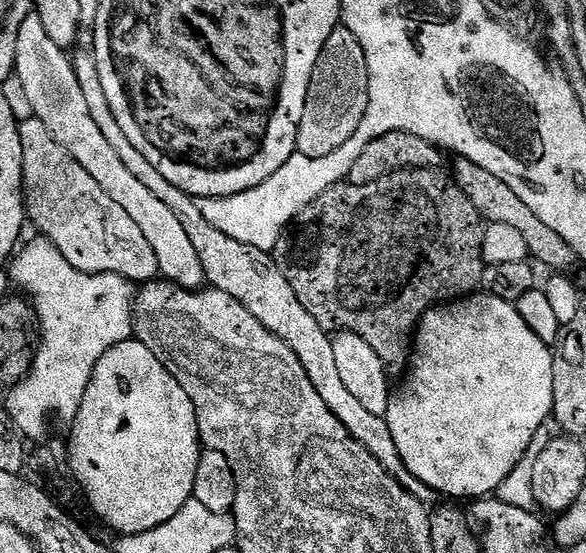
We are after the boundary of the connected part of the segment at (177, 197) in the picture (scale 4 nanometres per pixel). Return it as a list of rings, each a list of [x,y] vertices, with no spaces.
[[[91,50],[80,51],[74,55],[72,68],[78,77],[82,97],[86,97],[90,117],[94,117],[94,125],[98,125],[98,129],[102,129],[102,134],[106,136],[106,141],[110,141],[114,153],[118,153],[120,160],[126,164],[126,169],[130,169],[130,173],[134,173],[134,177],[138,177],[138,181],[142,181],[142,185],[146,185],[146,189],[150,189],[150,193],[154,193],[158,201],[163,201],[169,209],[174,209],[174,217],[182,221],[182,229],[186,229],[191,243],[194,244],[194,250],[198,253],[198,261],[202,261],[205,280],[215,290],[230,293],[234,301],[242,301],[242,305],[246,305],[246,309],[250,309],[250,313],[254,313],[254,317],[258,317],[258,321],[262,321],[262,325],[266,325],[270,333],[274,333],[282,342],[290,345],[294,357],[302,361],[302,369],[306,369],[306,377],[310,377],[310,385],[314,385],[318,397],[326,401],[326,409],[330,409],[330,413],[334,413],[334,417],[338,417],[338,421],[346,425],[350,437],[354,437],[354,441],[363,445],[376,458],[378,465],[382,465],[382,469],[386,469],[386,473],[390,473],[390,477],[399,481],[419,503],[435,504],[437,502],[435,499],[438,499],[437,492],[432,491],[430,485],[418,481],[418,477],[414,477],[414,473],[406,469],[398,453],[398,445],[394,445],[394,437],[388,428],[387,418],[370,413],[346,389],[345,382],[341,380],[337,370],[332,344],[333,336],[324,331],[322,325],[318,325],[318,321],[310,317],[310,313],[306,313],[306,305],[298,301],[294,289],[290,289],[290,281],[282,277],[271,254],[262,249],[254,249],[254,245],[242,245],[242,241],[234,241],[234,237],[226,237],[222,229],[214,229],[214,225],[210,225],[206,217],[202,217],[199,202],[182,189],[170,185],[170,181],[166,181],[166,177],[162,177],[162,173],[158,173],[158,169],[154,169],[154,165],[150,165],[150,161],[146,161],[146,157],[142,157],[142,153],[138,153],[138,149],[130,145],[130,140],[126,138],[126,133],[122,133],[118,121],[114,121],[114,113],[110,113],[110,101],[106,101],[106,93],[102,89],[102,77],[98,77],[96,57]]]

